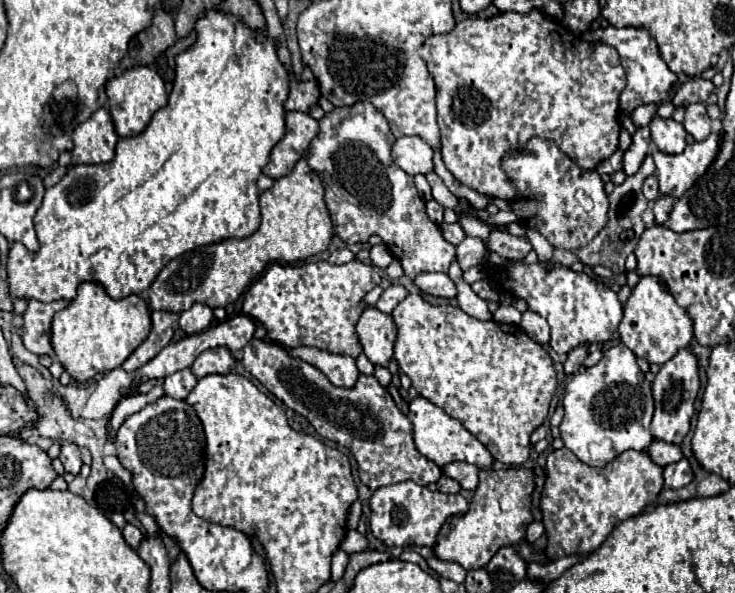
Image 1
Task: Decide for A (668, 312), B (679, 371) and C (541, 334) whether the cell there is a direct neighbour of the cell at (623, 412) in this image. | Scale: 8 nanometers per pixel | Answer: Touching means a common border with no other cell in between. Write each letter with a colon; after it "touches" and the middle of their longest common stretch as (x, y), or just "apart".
A: touches (628, 348)
B: touches (653, 412)
C: apart

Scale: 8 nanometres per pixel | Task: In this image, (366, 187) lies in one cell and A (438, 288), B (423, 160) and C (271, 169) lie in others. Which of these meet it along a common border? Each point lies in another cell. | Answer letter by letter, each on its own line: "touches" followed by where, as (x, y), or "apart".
A: touches (429, 272)
B: touches (396, 163)
C: touches (312, 139)

